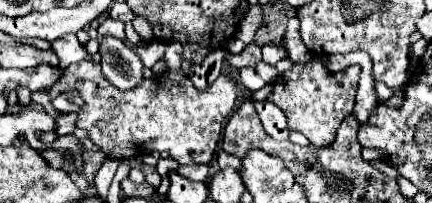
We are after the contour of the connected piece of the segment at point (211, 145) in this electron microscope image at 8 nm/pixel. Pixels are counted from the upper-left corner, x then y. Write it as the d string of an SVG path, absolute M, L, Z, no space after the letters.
M81 60L63 70L59 82L47 88L49 100L59 94L77 90L85 104L79 108L77 128L87 130L89 140L99 146L107 158L129 160L151 152L167 152L181 166L209 164L221 142L221 128L235 110L237 84L221 74L209 88L197 90L191 78L179 70L177 74L163 74L159 78L145 78L139 86L127 92L115 90L99 70L99 62Z

